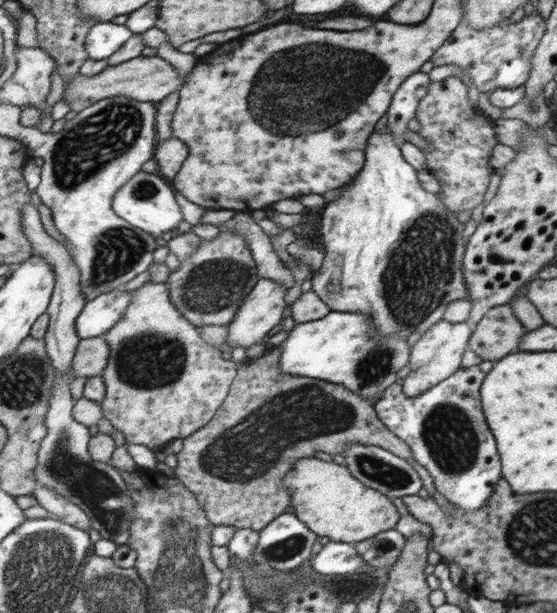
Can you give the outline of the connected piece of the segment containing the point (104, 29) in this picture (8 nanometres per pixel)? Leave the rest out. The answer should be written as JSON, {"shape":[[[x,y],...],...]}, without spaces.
{"shape":[[[100,22],[87,34],[85,50],[89,58],[103,60],[113,56],[123,47],[134,33],[126,26],[113,22]]]}

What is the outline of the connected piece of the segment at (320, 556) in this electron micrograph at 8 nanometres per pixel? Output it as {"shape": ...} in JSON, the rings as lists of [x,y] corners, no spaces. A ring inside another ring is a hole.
{"shape":[[[329,541],[321,547],[308,565],[319,574],[345,575],[369,567],[355,550],[355,543]]]}

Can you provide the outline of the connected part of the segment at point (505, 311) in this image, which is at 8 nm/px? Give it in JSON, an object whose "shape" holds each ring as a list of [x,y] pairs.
{"shape":[[[508,304],[490,308],[474,327],[469,349],[481,361],[499,360],[501,356],[513,352],[525,332]]]}

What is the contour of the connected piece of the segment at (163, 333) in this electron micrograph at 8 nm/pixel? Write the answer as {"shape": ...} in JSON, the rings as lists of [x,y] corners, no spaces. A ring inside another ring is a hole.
{"shape":[[[147,280],[138,289],[133,291],[133,297],[131,297],[131,303],[127,306],[127,311],[121,319],[109,332],[104,335],[107,338],[111,346],[111,356],[109,364],[105,371],[102,373],[104,382],[106,385],[106,396],[103,401],[100,402],[103,410],[103,418],[107,420],[111,427],[119,430],[124,436],[125,444],[143,444],[147,448],[166,446],[169,442],[174,439],[185,439],[187,436],[192,435],[198,428],[206,426],[213,417],[217,414],[219,408],[221,408],[221,400],[225,398],[227,394],[227,388],[229,384],[232,384],[234,377],[237,375],[237,367],[233,361],[221,360],[221,354],[219,350],[213,350],[211,346],[207,346],[207,343],[203,339],[199,338],[199,332],[195,330],[195,325],[191,326],[190,321],[186,319],[174,307],[173,301],[171,300],[171,290],[167,282],[155,283],[151,280]]]}

